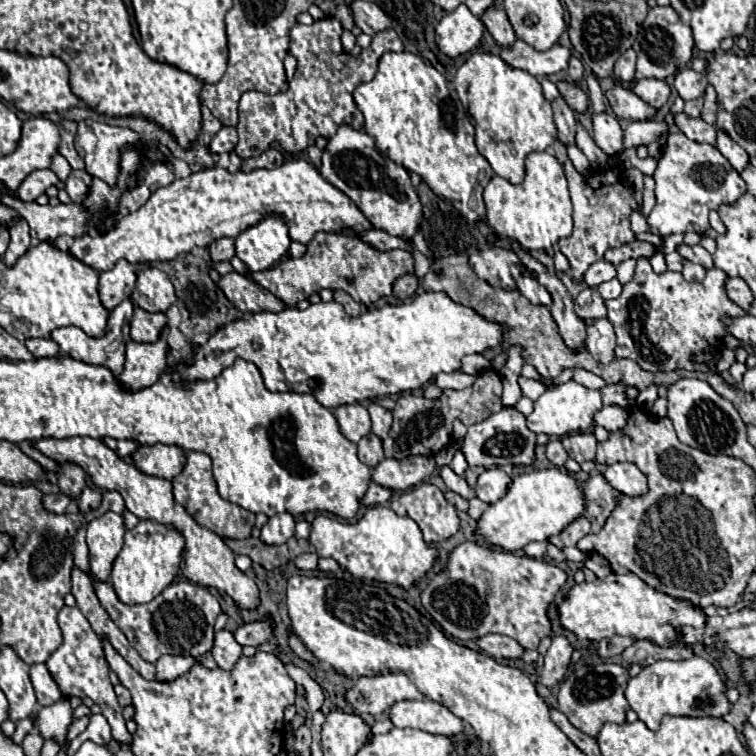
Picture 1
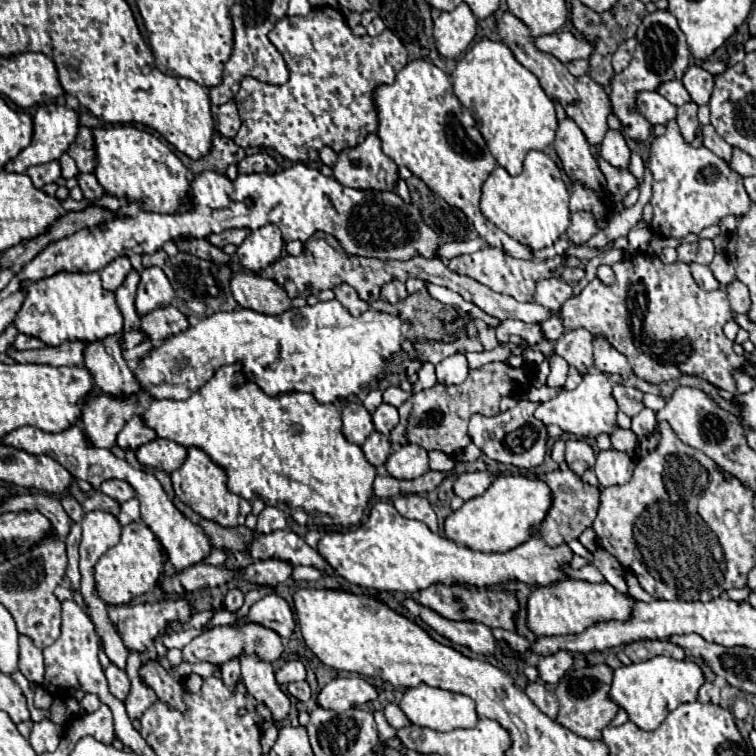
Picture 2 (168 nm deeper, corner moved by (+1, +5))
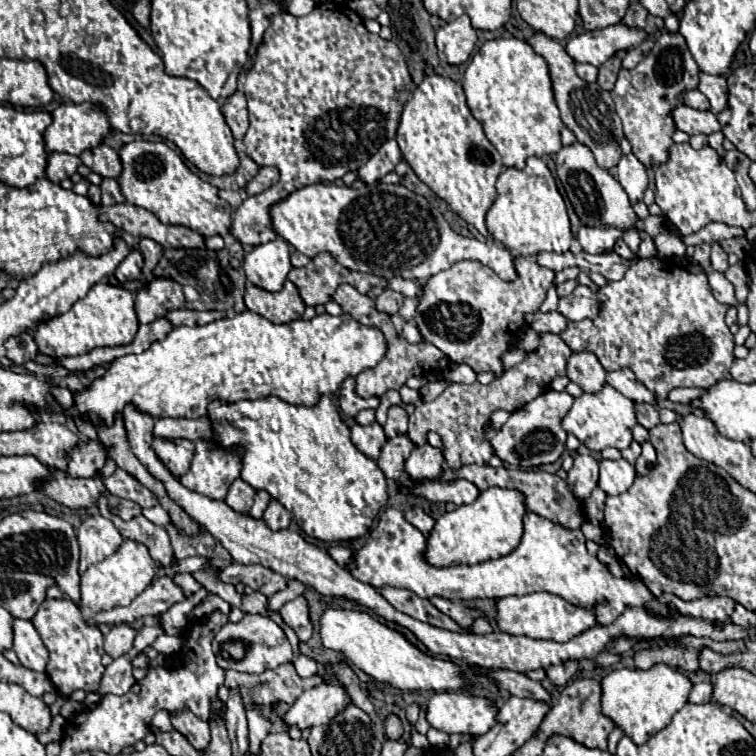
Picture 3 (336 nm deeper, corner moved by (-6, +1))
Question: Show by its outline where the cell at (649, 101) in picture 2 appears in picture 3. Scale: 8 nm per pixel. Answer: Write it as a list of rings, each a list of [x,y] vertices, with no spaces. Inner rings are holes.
[[[684,104],[672,108],[672,120],[674,120],[676,128],[686,134],[700,134],[700,132],[712,134],[712,132],[720,130],[720,124],[710,110],[700,112],[700,110],[694,110]]]

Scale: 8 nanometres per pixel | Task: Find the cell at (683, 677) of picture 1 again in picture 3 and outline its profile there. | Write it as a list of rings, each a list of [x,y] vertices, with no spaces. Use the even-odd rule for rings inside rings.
[[[656,664],[650,670],[622,668],[614,670],[602,678],[602,712],[616,722],[638,746],[648,742],[656,732],[660,732],[672,716],[688,704],[692,682],[686,674],[666,664]]]

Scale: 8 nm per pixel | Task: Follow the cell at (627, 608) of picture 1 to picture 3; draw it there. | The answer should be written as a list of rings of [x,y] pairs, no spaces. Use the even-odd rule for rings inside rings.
[[[548,592],[500,598],[496,602],[496,610],[498,610],[496,618],[498,618],[500,630],[514,634],[514,636],[568,642],[576,634],[582,634],[584,630],[590,630],[592,626],[596,626],[596,610],[594,608],[582,608],[582,606],[570,604],[570,602],[562,600],[560,596],[554,596]]]

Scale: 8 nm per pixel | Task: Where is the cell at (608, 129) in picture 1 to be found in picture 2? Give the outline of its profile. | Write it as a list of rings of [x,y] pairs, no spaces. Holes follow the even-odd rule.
[[[609,130],[601,142],[601,156],[615,168],[627,170],[629,168],[629,158],[631,158],[631,150],[625,144],[625,138],[621,132],[617,130]]]

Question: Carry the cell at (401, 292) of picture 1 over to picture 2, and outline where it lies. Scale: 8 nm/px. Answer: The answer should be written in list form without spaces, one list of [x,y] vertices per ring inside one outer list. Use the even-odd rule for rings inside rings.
[[[389,282],[389,284],[385,284],[385,286],[381,288],[381,300],[387,300],[387,302],[391,302],[391,304],[403,300],[405,296],[407,296],[405,284],[401,284],[401,282]]]

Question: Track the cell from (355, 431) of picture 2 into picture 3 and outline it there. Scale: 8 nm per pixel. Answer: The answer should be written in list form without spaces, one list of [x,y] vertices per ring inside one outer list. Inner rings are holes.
[[[354,422],[350,430],[352,430],[352,442],[354,442],[354,446],[362,454],[366,454],[368,458],[376,460],[378,454],[380,454],[380,448],[386,442],[386,436],[384,436],[382,426],[378,422],[372,422],[368,426],[360,426],[358,422]]]

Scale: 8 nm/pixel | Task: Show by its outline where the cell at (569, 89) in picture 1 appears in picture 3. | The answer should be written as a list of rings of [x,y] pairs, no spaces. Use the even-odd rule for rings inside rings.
[[[534,32],[528,38],[528,44],[532,46],[532,50],[536,54],[540,54],[548,62],[550,78],[552,78],[552,88],[554,88],[554,98],[556,98],[556,104],[560,108],[562,122],[574,132],[578,142],[586,144],[592,150],[596,162],[602,168],[608,170],[608,168],[616,166],[618,160],[620,160],[620,154],[622,154],[622,150],[620,150],[622,124],[620,124],[620,118],[614,112],[614,102],[612,102],[610,92],[598,90],[598,84],[594,84],[594,96],[592,96],[592,84],[584,82],[576,74],[574,60],[566,52],[562,52],[562,44],[560,42],[548,38],[542,32]]]

